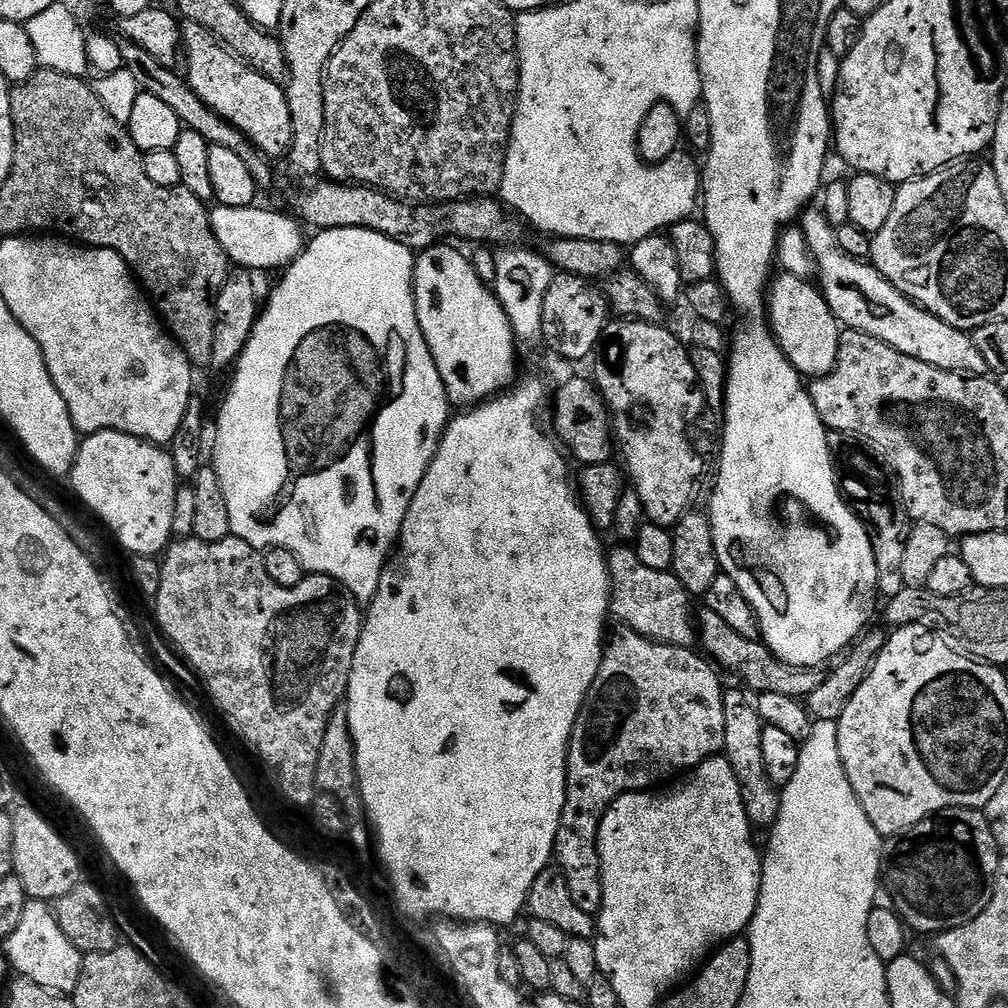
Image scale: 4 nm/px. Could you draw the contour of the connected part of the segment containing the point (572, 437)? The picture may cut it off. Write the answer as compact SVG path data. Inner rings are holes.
M583 374L572 376L570 382L559 385L555 391L556 401L552 404L555 439L567 449L570 456L572 451L571 459L576 459L577 465L609 463L614 456L614 416L604 401L604 393Z

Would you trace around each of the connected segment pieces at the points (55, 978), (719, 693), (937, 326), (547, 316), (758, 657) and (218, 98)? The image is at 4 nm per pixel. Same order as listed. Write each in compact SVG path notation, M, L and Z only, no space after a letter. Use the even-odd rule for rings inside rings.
M30 898L26 902L26 911L22 913L22 923L8 940L3 941L2 948L9 965L19 975L38 982L38 986L50 986L69 994L76 991L82 954L72 945L70 938L62 934L62 926L58 926L53 905L49 901Z
M620 626L617 629L613 636L611 633L607 637L600 669L574 722L568 743L566 806L562 806L554 853L555 863L562 874L566 874L575 904L591 916L596 916L602 906L604 891L598 837L600 823L608 808L628 792L655 789L663 780L679 772L687 773L711 756L721 755L726 742L726 710L722 710L726 688L720 685L721 673L692 648L676 648L673 644L651 640L633 628Z
M805 211L802 216L806 242L810 242L810 250L816 259L819 287L830 310L845 329L876 336L894 346L894 350L910 354L910 358L918 358L918 362L938 366L938 370L970 376L982 376L988 372L986 358L978 354L978 346L974 346L971 335L965 329L942 322L909 296L903 296L868 260L855 260L845 254L842 246L838 246L836 229L825 218L823 211L812 211Z
M556 272L553 275L550 287L546 289L546 298L542 302L542 330L544 331L543 343L551 351L557 352L562 358L573 362L581 362L600 344L600 339L605 339L606 329L610 323L610 309L608 300L603 291L593 281L582 278L578 274L569 272Z
M707 606L701 607L701 612L700 609L698 612L698 644L725 673L728 671L741 676L744 679L743 687L756 694L783 694L786 698L803 701L810 694L814 694L814 690L819 690L822 682L828 680L828 672L823 667L790 666L778 659L767 644L760 640L742 638L742 634L737 634L719 614L714 614L714 610Z
M183 21L182 60L188 63L189 86L211 112L233 124L266 158L287 157L292 146L292 122L288 94L281 85L242 63L210 34L210 30L198 26L198 22Z

